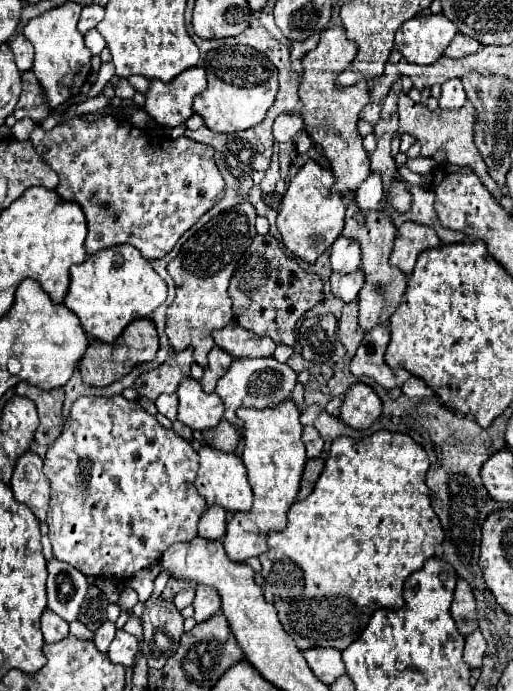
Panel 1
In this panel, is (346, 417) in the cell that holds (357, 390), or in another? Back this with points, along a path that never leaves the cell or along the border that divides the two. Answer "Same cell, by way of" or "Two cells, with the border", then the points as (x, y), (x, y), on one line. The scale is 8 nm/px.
Same cell, by way of (350, 404)

